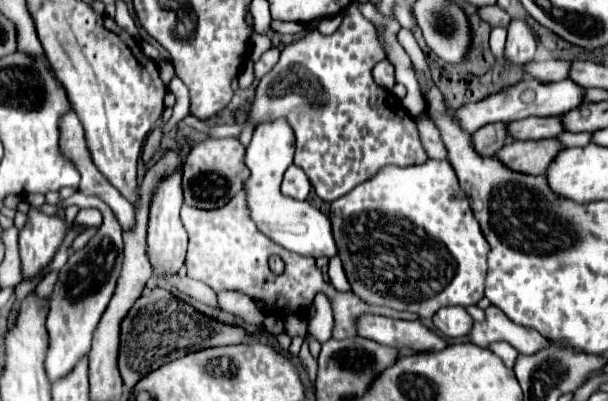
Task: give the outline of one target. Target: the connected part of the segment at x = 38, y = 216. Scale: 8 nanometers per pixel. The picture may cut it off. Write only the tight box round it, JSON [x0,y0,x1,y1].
[19,211,67,279]

